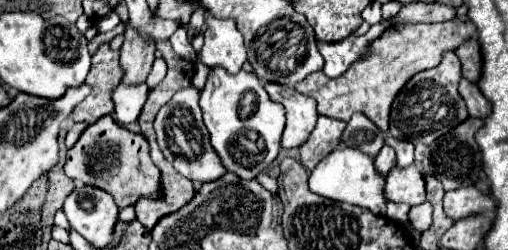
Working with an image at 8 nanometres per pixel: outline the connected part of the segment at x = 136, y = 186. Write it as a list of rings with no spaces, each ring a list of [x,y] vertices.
[[[104,116],[94,124],[86,126],[80,140],[68,150],[68,160],[64,170],[72,180],[98,186],[108,194],[112,194],[118,208],[134,204],[138,196],[156,198],[160,190],[160,172],[150,158],[150,148],[146,138],[116,124],[112,116]]]

